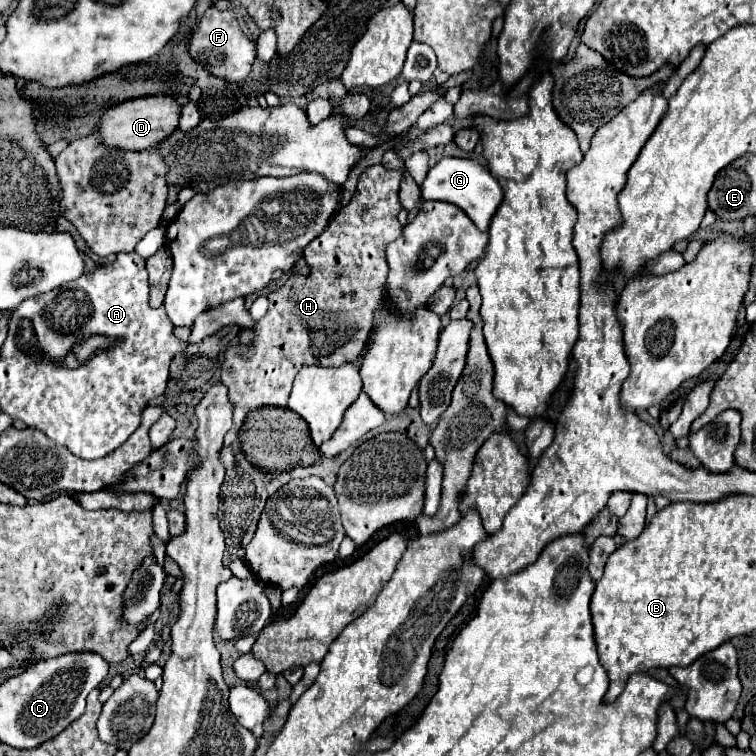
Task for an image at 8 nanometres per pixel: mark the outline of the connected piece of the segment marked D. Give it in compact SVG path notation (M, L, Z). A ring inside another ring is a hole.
M156 94L156 96L126 100L114 108L110 108L102 116L102 120L98 124L98 132L102 134L106 146L122 148L122 150L146 150L146 148L160 146L160 142L178 128L178 120L180 120L178 100L172 96L166 96L166 94Z

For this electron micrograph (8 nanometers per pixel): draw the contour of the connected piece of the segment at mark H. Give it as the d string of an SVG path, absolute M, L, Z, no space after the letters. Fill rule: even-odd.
M382 164L366 168L360 174L358 190L352 196L352 200L340 208L340 212L332 218L330 226L320 234L320 238L316 238L314 242L310 242L310 246L306 246L304 252L306 252L306 262L310 266L310 274L308 276L290 274L290 278L280 290L268 294L270 310L256 324L254 348L246 350L240 344L228 348L222 364L222 384L228 388L228 396L236 404L236 408L234 408L234 424L224 436L224 446L230 446L236 440L248 412L260 406L280 406L280 408L286 406L294 378L302 366L308 364L342 366L346 362L358 362L368 332L372 328L374 308L378 306L382 288L386 284L388 266L386 266L384 248L402 232L402 226L398 222L398 212L402 210L398 200L400 180L402 180L402 170L388 170ZM338 314L348 318L348 326L330 326L330 320L336 318Z

